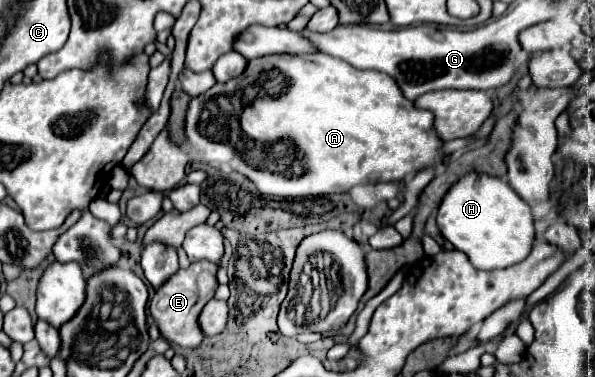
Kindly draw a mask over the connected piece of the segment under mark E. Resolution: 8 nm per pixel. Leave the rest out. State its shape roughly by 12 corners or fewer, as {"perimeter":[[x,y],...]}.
{"perimeter":[[192,262],[150,300],[162,338],[198,348],[218,286],[216,264]]}

